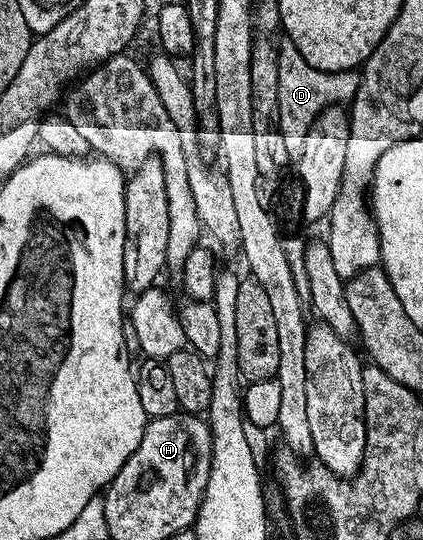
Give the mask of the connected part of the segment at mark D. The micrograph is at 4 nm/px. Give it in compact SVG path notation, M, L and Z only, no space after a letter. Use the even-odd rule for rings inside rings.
M287 37L281 38L278 46L278 130L282 133L282 141L286 141L286 149L289 156L299 157L302 153L302 145L306 145L306 133L310 133L310 125L325 111L327 107L351 104L352 98L360 87L360 77L356 71L323 71L314 69L302 53Z

